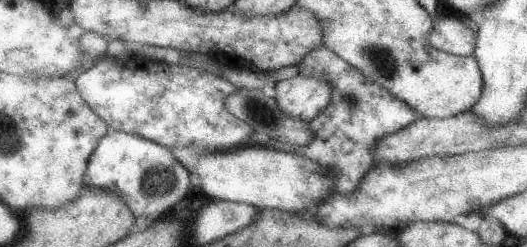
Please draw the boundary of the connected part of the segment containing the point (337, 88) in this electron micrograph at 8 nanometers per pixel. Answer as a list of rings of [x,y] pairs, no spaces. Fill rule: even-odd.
[[[326,47],[311,49],[293,67],[297,67],[299,75],[303,75],[303,77],[323,79],[325,83],[331,85],[329,105],[323,109],[322,113],[318,113],[311,121],[308,121],[307,127],[313,133],[313,139],[306,146],[291,145],[291,143],[275,141],[269,136],[261,137],[257,133],[251,133],[253,144],[267,149],[293,153],[293,155],[305,157],[309,161],[315,161],[317,165],[325,167],[327,173],[333,175],[334,191],[353,193],[357,189],[357,185],[361,183],[363,175],[366,175],[375,163],[375,157],[373,157],[375,141],[385,135],[397,133],[399,129],[403,129],[403,126],[411,125],[420,117],[403,101],[389,95],[381,85],[377,85],[371,79],[367,79],[365,75],[361,75],[361,71],[357,71],[355,67],[345,63]]]

